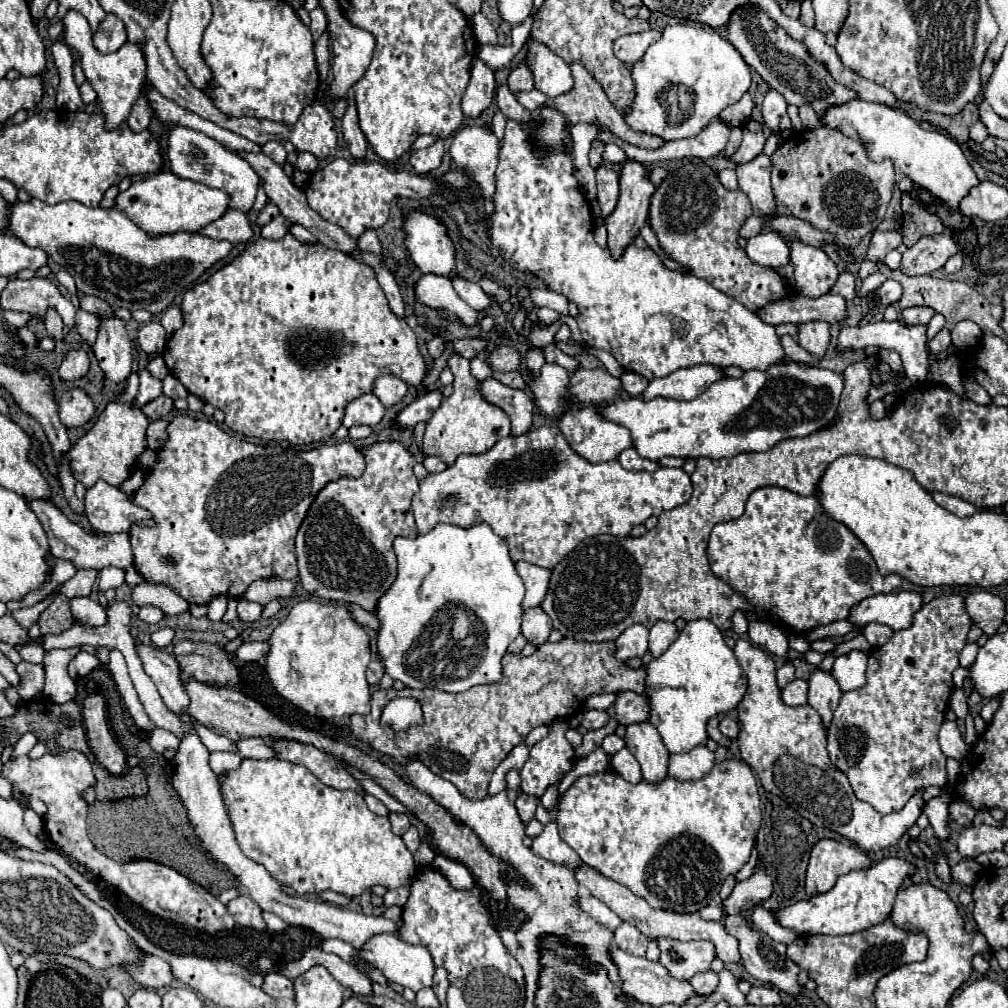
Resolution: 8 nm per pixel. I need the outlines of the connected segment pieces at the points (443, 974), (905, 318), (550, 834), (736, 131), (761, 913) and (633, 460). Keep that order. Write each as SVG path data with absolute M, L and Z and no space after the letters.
M436 968L436 976L434 976L434 992L440 1000L440 1004L446 1004L446 992L448 992L450 980L448 980L448 972L444 968Z
M906 308L900 316L900 322L906 326L926 326L934 316L932 308Z
M548 824L544 832L534 838L532 852L538 854L540 858L546 858L554 864L562 864L568 868L572 868L572 864L580 864L580 858L576 856L576 852L566 842L560 840L556 824Z
M736 127L731 129L728 146L726 146L726 150L724 150L724 156L728 156L728 158L730 158L730 156L732 156L734 152L736 152L736 150L740 146L742 136L742 127Z
M756 906L752 912L752 926L764 934L768 934L772 940L782 944L792 944L796 940L796 932L792 928L784 928L778 924L778 920L766 912L762 906Z
M628 448L624 450L620 456L618 456L618 462L626 468L626 470L646 470L646 472L654 472L658 466L658 462L654 460L648 460L648 458L642 458L636 448Z

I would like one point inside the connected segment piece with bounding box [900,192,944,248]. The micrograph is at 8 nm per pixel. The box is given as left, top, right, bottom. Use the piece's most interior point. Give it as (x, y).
(921, 222)

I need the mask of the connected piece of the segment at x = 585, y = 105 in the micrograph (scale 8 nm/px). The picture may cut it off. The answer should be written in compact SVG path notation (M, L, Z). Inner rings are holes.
M570 64L570 70L572 70L572 76L574 78L573 88L566 94L557 96L553 99L553 106L562 112L567 120L570 122L598 122L598 124L604 124L608 126L610 132L614 132L618 138L622 138L624 142L630 142L630 144L636 144L640 148L646 148L646 150L654 150L654 148L660 148L664 144L664 140L660 140L658 136L652 136L652 134L644 134L644 132L636 132L632 130L626 120L618 114L618 110L610 104L610 100L606 98L602 86L586 72L586 68L582 64Z

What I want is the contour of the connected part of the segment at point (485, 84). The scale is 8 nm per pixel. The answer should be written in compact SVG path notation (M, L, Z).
M476 58L472 64L472 74L470 82L466 86L466 92L462 96L462 112L468 118L478 118L492 102L494 98L494 74L490 68L484 68L480 60Z

